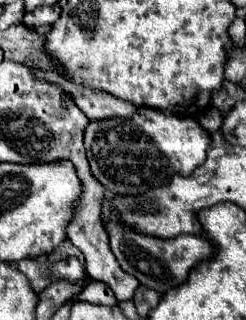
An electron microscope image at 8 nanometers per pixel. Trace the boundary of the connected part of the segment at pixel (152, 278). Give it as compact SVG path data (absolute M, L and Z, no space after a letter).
M111 198L101 200L101 222L109 236L109 246L115 254L119 266L127 274L133 274L147 288L165 292L167 288L181 284L187 278L187 272L199 260L205 260L205 256L209 256L213 252L211 244L207 244L207 240L203 236L195 236L195 234L179 234L175 238L165 238L165 240L155 238L155 236L145 236L145 234L137 232L135 228L131 228L129 224L125 224L121 220L119 212L115 212L115 208L111 208L111 206L113 206Z

